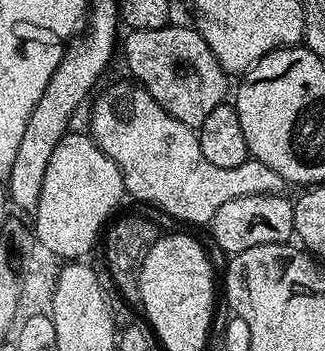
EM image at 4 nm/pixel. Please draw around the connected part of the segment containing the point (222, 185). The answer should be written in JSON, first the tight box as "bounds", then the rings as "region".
{"bounds":[87,82,286,225],"region":[[[136,82],[128,83],[107,89],[94,102],[87,132],[99,150],[119,166],[125,191],[130,197],[154,204],[159,211],[177,220],[208,225],[219,206],[231,202],[231,198],[286,191],[285,179],[258,160],[250,158],[230,168],[207,162],[207,158],[203,158],[200,135],[183,122],[171,118],[146,88]]]}

